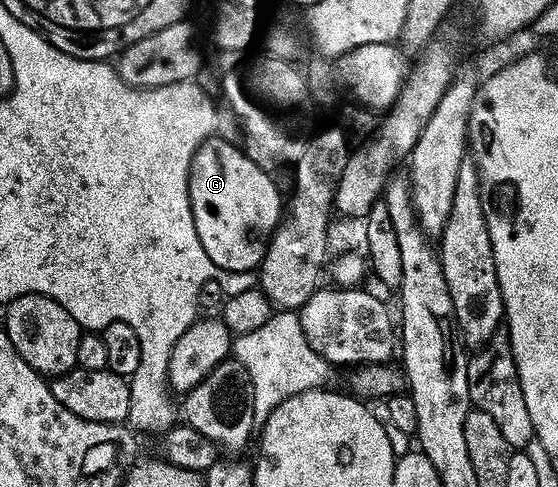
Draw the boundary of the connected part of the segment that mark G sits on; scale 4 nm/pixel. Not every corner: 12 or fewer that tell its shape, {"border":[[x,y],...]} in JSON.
{"border":[[236,143],[193,155],[189,201],[214,269],[252,272],[283,193]]}

